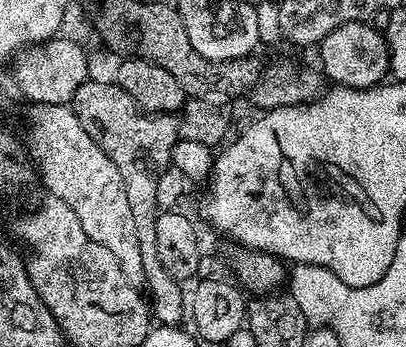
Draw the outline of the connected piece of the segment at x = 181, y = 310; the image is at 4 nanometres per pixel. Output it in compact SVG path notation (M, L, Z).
M87 79L76 91L72 102L74 114L76 119L80 119L80 127L84 127L84 131L92 135L95 143L102 146L104 155L108 155L108 159L116 163L116 171L120 171L120 175L126 181L128 208L132 211L136 239L140 239L140 260L144 263L144 279L146 280L144 289L148 294L148 304L153 320L158 325L181 326L182 316L185 318L188 313L188 297L187 294L186 297L182 294L183 286L180 282L172 275L168 275L167 268L163 266L159 252L156 251L156 221L160 212L156 203L156 186L160 184L160 175L164 175L164 171L171 168L173 147L179 140L179 118L173 113L146 113L138 106L136 99L132 99L132 95L128 95L128 91L121 89L117 83L101 85L100 82L94 80Z

